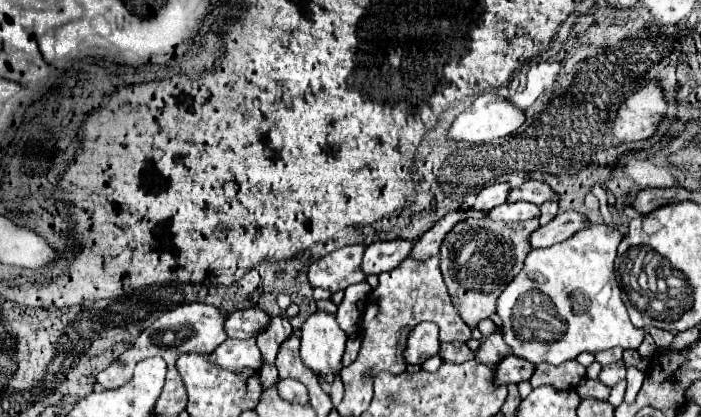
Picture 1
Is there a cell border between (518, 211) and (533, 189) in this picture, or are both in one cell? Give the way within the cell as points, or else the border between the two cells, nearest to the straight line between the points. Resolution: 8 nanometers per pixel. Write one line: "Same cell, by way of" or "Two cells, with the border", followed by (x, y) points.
Two cells, with the border (506, 203), (525, 201), (539, 205)

